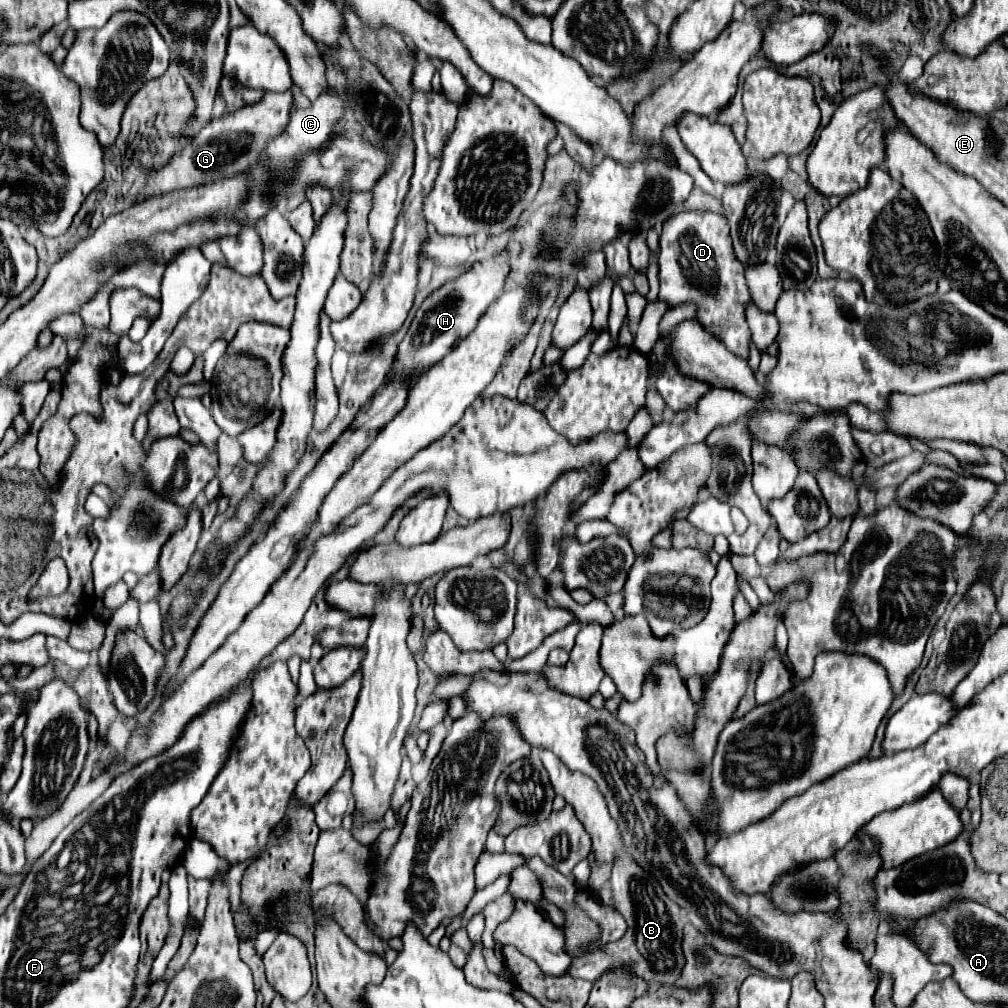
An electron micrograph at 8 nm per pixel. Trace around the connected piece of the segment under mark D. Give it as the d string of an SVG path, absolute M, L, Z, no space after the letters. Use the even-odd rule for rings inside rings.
M687 211L677 213L665 223L659 253L659 301L665 301L669 307L695 303L695 319L705 331L719 339L733 355L749 359L751 331L745 321L745 309L751 303L751 293L745 283L743 267L733 255L729 225L723 215ZM701 285L709 285L709 289Z

